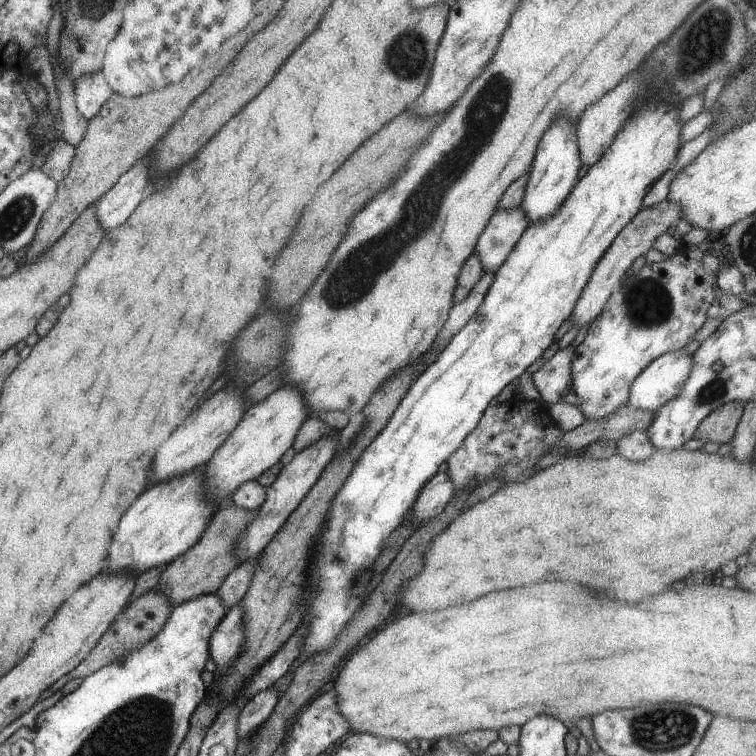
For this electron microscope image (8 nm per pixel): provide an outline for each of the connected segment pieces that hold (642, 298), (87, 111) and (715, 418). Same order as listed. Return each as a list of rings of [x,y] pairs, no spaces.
[[[681,247],[676,254],[666,257],[666,259],[655,262],[647,263],[640,261],[631,270],[631,275],[626,277],[622,286],[614,290],[610,295],[610,298],[606,301],[602,312],[592,320],[588,335],[584,338],[584,341],[575,348],[575,353],[571,362],[571,377],[572,377],[572,392],[576,393],[580,403],[579,407],[583,410],[584,416],[587,419],[601,419],[611,415],[619,406],[626,405],[629,402],[629,392],[634,382],[634,379],[655,359],[661,354],[675,351],[684,348],[688,344],[689,340],[692,340],[694,334],[701,328],[702,324],[707,320],[707,311],[714,300],[716,300],[716,292],[714,291],[714,284],[717,283],[717,272],[709,271],[701,264],[703,258],[702,251],[699,251],[698,247],[684,248]]]
[[[103,70],[84,74],[75,80],[75,103],[80,114],[90,120],[114,94]]]
[[[728,401],[713,410],[696,428],[693,438],[718,444],[730,443],[736,434],[745,404],[740,401]]]

